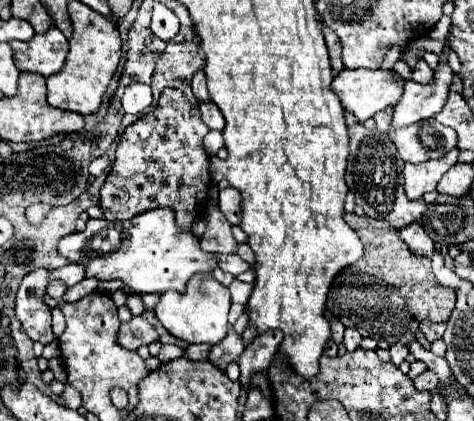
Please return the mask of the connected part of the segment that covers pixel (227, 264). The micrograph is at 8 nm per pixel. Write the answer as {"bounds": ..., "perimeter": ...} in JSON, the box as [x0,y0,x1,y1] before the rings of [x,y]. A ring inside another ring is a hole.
{"bounds":[217,254,251,276],"perimeter":[[[219,254],[217,258],[219,258],[219,268],[221,268],[223,272],[231,272],[233,276],[237,276],[237,274],[241,274],[241,272],[245,272],[245,270],[251,268],[251,266],[249,266],[243,258],[239,258],[237,254]]]}

